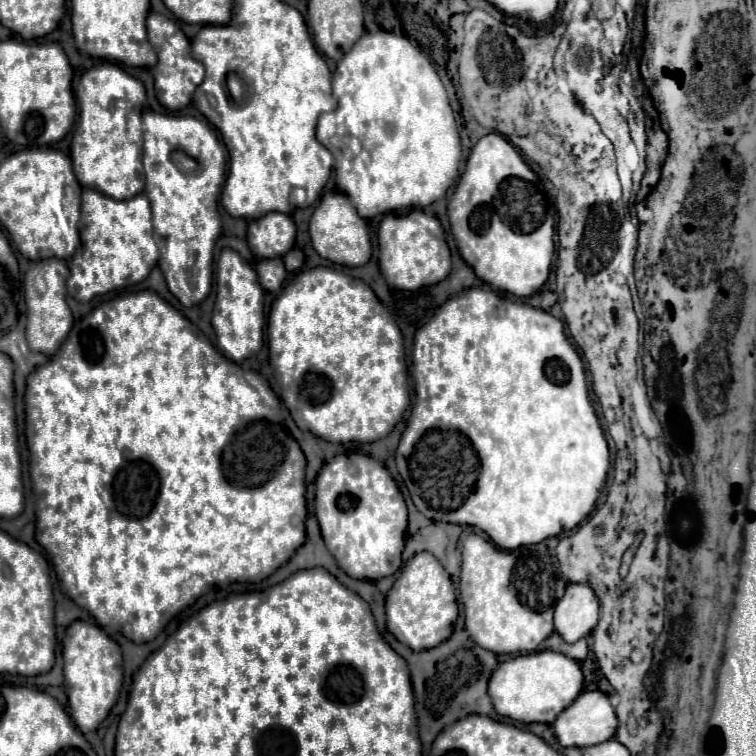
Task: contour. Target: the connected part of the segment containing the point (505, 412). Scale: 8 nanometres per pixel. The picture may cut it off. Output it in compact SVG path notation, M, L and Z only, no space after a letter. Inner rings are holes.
M472 287L464 293L450 297L442 307L436 309L431 319L416 331L414 353L412 353L412 377L416 397L412 402L412 413L396 449L398 471L410 491L416 509L434 521L472 525L488 533L488 537L502 549L518 549L522 545L536 545L548 537L556 537L562 531L574 529L582 523L596 505L600 491L606 483L610 467L610 451L604 439L596 407L588 395L586 373L580 355L564 335L562 323L550 313L530 307L521 300L506 298L489 287Z

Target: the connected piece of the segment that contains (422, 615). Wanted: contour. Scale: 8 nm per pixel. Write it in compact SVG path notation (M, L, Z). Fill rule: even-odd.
M426 551L416 553L404 565L400 577L394 581L392 589L386 595L386 625L388 625L388 631L400 643L408 645L410 649L422 651L422 649L430 649L430 647L436 647L438 643L446 641L452 635L456 619L458 619L458 603L456 603L456 593L454 593L454 585L450 581L450 575L444 571L440 561L432 553L426 553Z

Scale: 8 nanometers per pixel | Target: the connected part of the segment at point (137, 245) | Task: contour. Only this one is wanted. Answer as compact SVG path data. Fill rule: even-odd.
M84 189L82 193L82 215L90 219L90 231L82 237L82 247L92 247L92 251L78 251L70 261L70 279L68 295L76 301L90 301L96 295L140 283L146 279L152 267L168 271L170 267L152 237L152 215L146 195L136 195L126 201L114 201L108 195L102 195L94 189Z

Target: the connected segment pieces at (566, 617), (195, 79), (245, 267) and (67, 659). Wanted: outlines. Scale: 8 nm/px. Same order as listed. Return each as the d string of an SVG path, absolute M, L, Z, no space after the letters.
M570 583L566 587L566 595L558 601L558 607L554 607L554 627L564 641L576 643L578 639L592 633L592 629L598 623L598 613L600 613L600 605L592 587L588 583Z
M150 13L146 27L148 27L148 41L154 47L154 51L158 53L158 65L154 69L156 99L170 111L184 109L190 103L194 89L204 79L204 67L190 55L190 41L186 39L182 29L172 19L168 19L166 15L160 15L160 13Z
M224 249L216 269L216 305L212 311L212 327L218 337L218 349L232 361L242 361L250 353L260 351L264 343L264 291L258 275L234 249Z
M74 621L62 641L64 677L70 717L82 733L96 731L118 701L122 685L122 653L118 645L92 621Z

